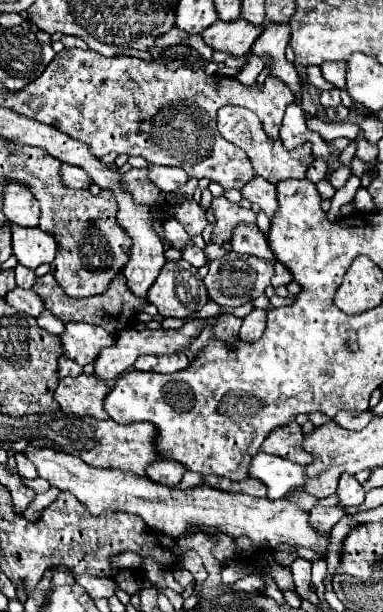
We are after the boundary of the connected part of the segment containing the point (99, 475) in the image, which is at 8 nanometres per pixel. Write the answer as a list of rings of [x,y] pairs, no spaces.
[[[31,442],[27,444],[25,458],[35,464],[39,478],[45,478],[51,486],[55,486],[61,492],[75,494],[75,498],[81,504],[85,504],[93,516],[101,516],[105,512],[137,514],[147,522],[151,530],[157,530],[171,538],[179,538],[191,528],[209,528],[217,534],[225,534],[231,538],[247,536],[257,548],[275,548],[279,542],[285,542],[289,546],[313,548],[321,554],[327,552],[329,534],[317,534],[309,526],[307,512],[295,508],[285,500],[231,494],[211,486],[191,486],[187,490],[179,490],[175,486],[153,482],[147,476],[121,474],[121,470],[93,468],[77,456],[57,452],[53,448],[41,448]]]

